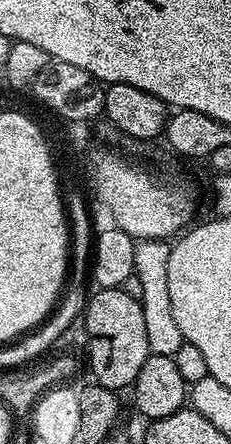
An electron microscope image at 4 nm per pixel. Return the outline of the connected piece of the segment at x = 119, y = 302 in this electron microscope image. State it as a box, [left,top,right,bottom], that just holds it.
[84,287,151,393]

